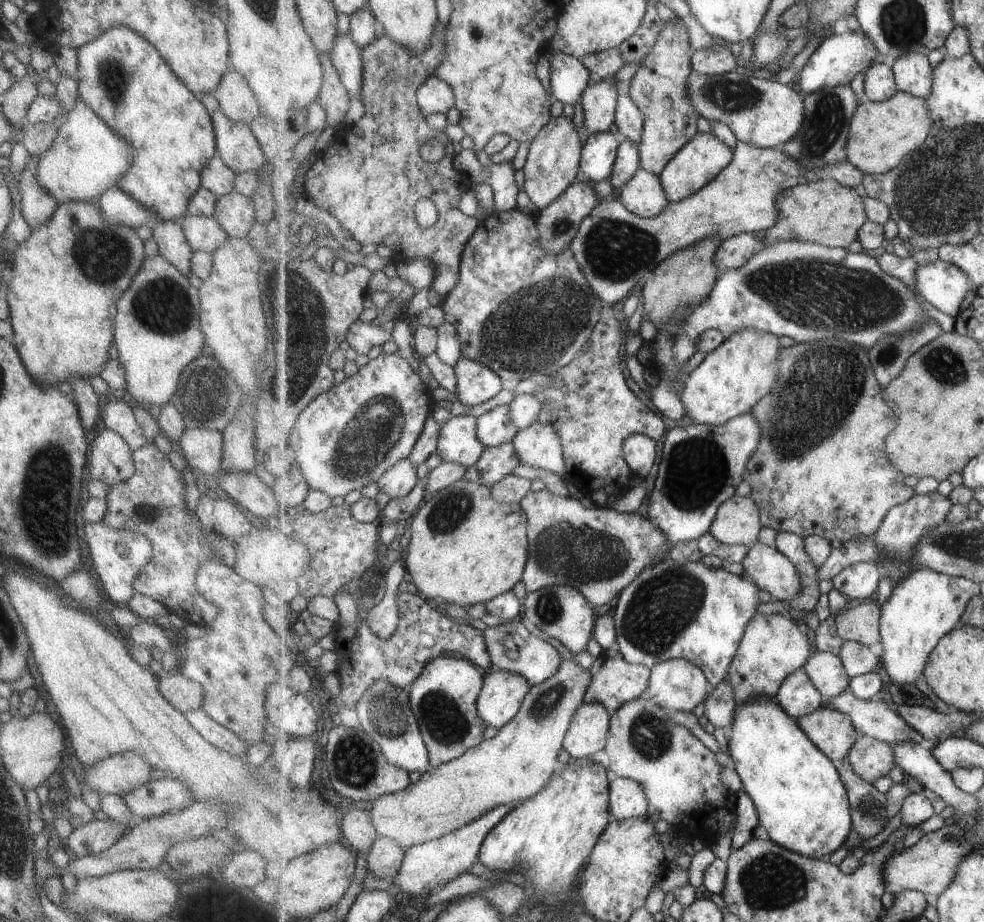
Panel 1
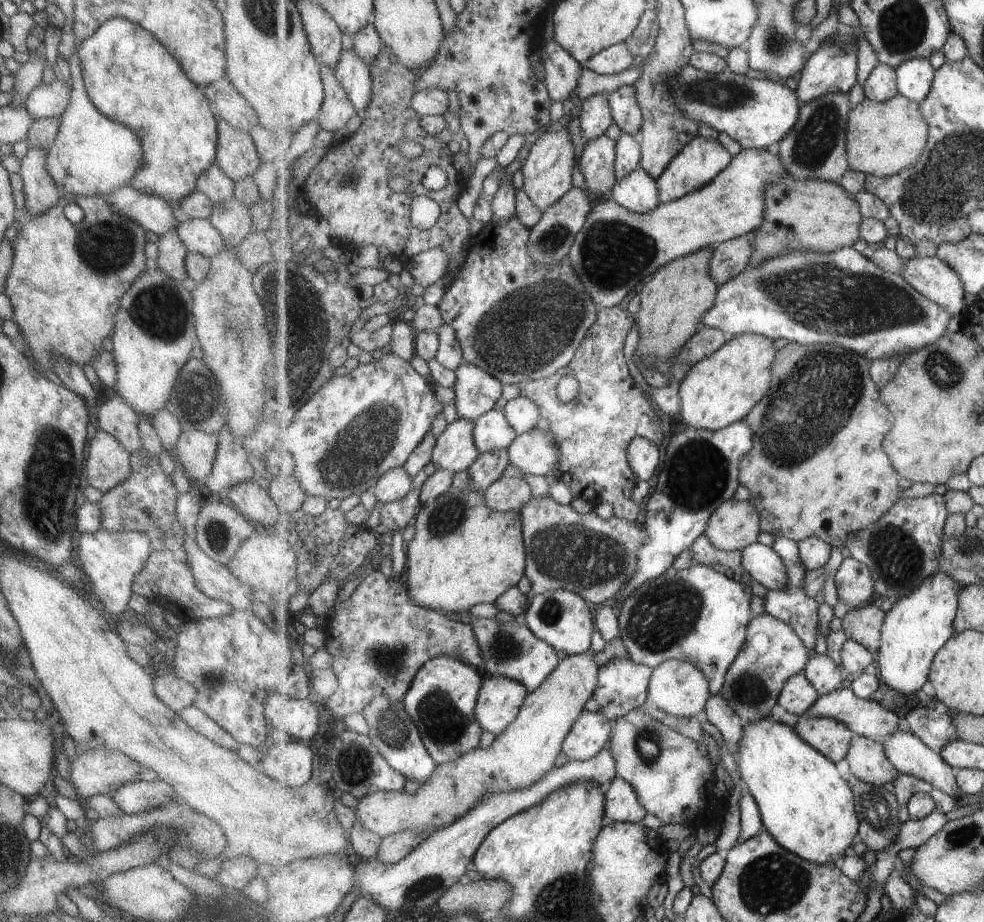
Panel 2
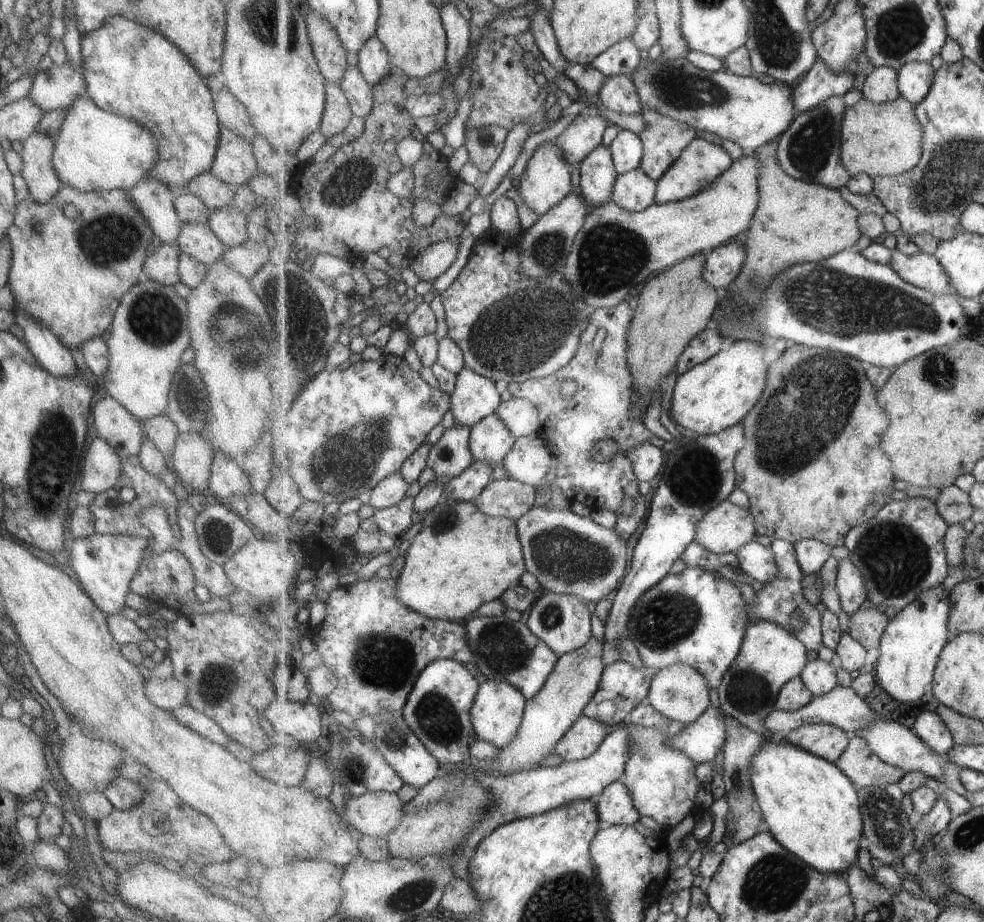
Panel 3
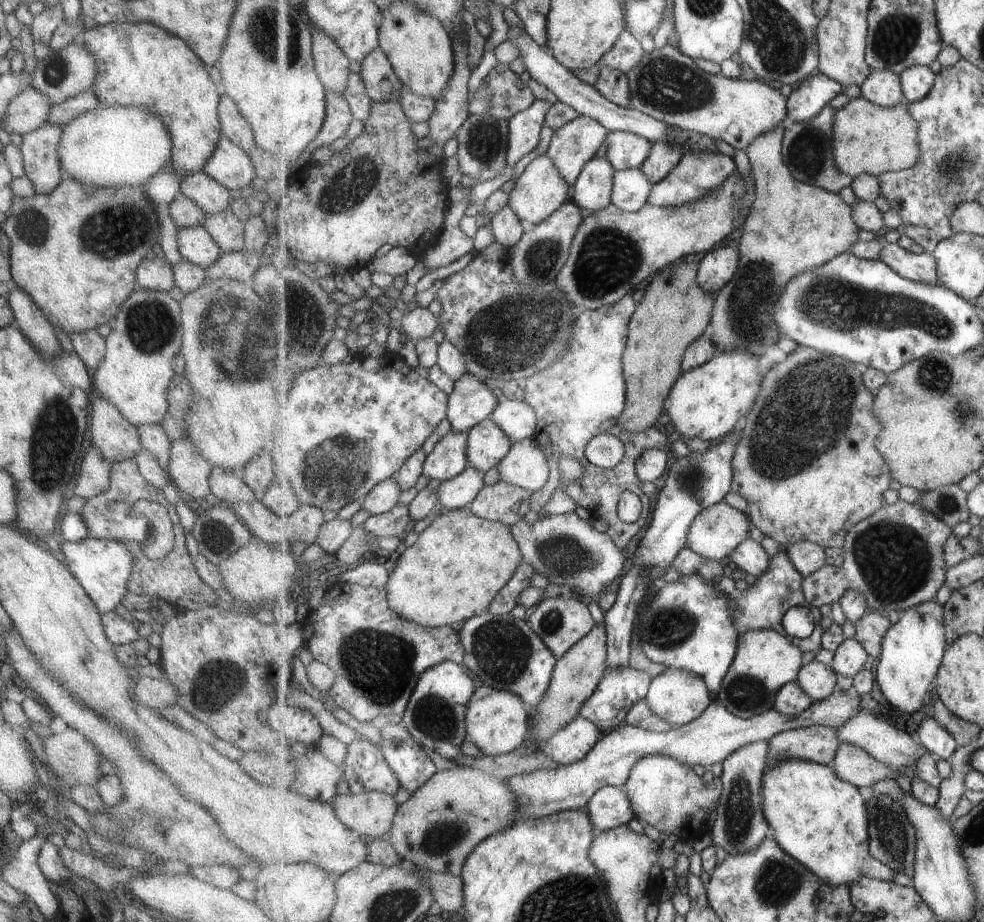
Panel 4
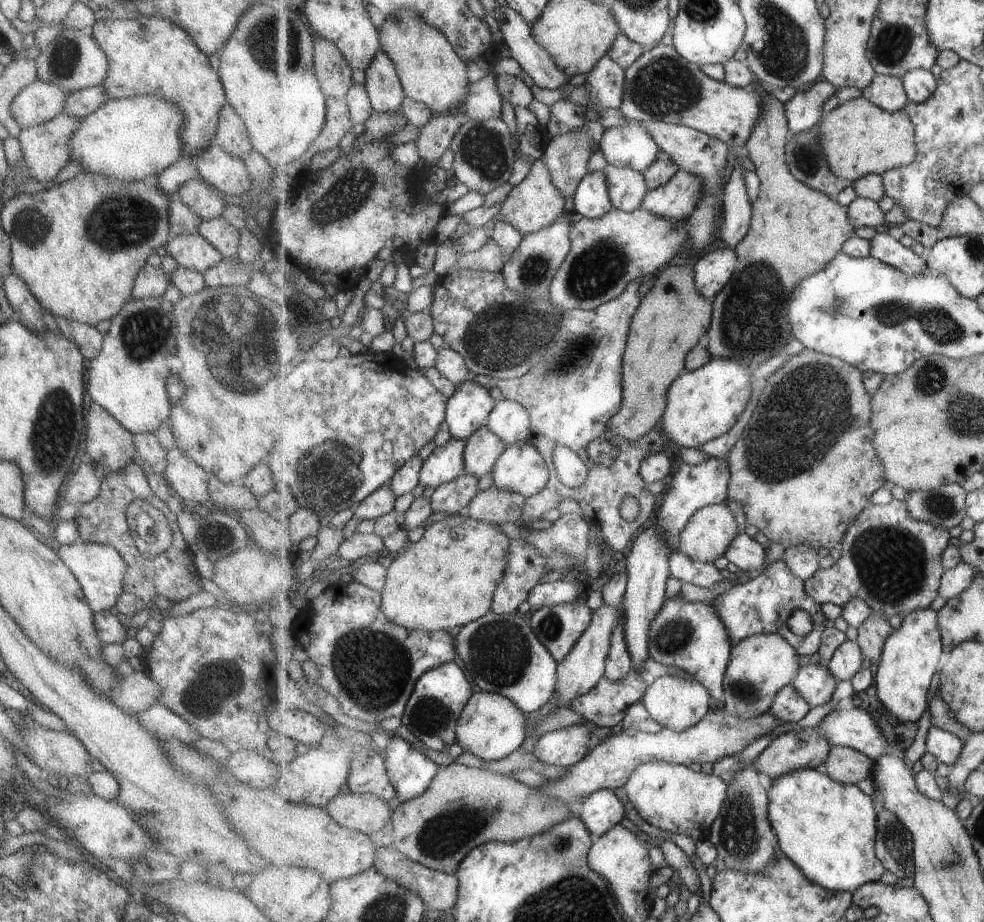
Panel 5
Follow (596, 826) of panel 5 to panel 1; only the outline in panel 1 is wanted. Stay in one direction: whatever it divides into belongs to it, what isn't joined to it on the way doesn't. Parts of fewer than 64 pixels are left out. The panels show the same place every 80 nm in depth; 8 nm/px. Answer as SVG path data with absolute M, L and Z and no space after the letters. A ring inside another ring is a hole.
M614 776L610 782L610 811L613 818L647 817L650 800L644 786L635 779Z

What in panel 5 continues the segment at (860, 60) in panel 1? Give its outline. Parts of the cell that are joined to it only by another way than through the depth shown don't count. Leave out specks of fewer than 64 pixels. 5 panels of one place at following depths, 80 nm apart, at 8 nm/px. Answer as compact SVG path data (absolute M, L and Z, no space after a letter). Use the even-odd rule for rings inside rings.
M817 81L805 91L797 91L787 102L786 117L793 133L802 133L820 122L823 116L823 106L829 98L833 98L837 87L827 81Z

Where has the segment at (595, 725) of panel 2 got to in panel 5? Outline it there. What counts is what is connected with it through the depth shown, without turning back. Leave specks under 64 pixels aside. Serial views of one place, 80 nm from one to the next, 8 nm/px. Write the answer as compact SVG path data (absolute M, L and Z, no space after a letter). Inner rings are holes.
M577 723L547 734L537 742L533 755L545 764L570 769L581 762L591 750L591 730L585 723Z

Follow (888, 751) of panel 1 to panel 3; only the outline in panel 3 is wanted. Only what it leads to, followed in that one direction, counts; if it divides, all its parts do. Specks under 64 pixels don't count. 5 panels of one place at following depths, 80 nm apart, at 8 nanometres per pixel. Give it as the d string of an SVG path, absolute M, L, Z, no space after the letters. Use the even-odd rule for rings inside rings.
M854 736L837 766L852 780L856 787L878 786L898 783L905 774L897 766L886 763L868 743L866 738Z

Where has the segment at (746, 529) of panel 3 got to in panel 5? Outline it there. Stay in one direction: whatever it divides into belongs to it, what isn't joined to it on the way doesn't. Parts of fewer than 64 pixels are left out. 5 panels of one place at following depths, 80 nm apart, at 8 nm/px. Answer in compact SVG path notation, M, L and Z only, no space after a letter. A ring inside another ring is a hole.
M725 502L712 504L698 510L691 517L686 529L683 530L682 542L677 550L683 551L686 555L694 558L694 561L714 563L717 558L726 556L734 540L741 534L741 526L735 518L735 514L729 510Z

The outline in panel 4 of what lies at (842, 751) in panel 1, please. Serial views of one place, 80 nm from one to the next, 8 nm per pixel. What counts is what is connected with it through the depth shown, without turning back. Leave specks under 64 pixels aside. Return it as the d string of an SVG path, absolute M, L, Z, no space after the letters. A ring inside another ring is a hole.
M821 725L799 727L779 733L770 740L768 764L796 758L833 765L842 744L836 728Z

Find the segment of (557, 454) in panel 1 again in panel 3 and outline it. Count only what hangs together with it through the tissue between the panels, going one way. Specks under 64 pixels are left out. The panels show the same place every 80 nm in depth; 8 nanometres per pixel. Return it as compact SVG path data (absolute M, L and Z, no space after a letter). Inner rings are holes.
M539 432L516 439L509 454L502 460L509 477L530 484L543 485L551 466L551 450Z

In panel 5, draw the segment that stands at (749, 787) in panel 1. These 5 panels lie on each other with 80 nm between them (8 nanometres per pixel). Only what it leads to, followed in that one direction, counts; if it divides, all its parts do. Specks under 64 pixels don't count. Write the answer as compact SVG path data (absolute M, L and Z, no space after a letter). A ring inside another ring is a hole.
M801 767L772 781L768 797L768 817L777 833L779 850L795 862L815 884L839 893L852 893L861 885L878 881L885 874L885 865L875 850L878 812L873 797L867 796L859 786L837 782L822 769Z

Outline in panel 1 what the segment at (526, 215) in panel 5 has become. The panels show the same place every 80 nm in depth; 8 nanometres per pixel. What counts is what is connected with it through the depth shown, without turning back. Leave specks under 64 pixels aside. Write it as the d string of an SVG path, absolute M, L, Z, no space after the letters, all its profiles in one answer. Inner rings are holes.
M560 115L553 117L545 125L535 140L530 143L527 159L523 167L524 190L539 211L547 208L561 197L571 185L574 185L582 171L582 148L584 146L577 126L571 117Z

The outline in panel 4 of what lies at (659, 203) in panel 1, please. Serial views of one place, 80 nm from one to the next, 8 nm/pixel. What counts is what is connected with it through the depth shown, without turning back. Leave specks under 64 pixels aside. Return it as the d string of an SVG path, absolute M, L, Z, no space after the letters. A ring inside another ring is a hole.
M642 167L616 171L612 204L624 211L640 211L649 204L654 186Z

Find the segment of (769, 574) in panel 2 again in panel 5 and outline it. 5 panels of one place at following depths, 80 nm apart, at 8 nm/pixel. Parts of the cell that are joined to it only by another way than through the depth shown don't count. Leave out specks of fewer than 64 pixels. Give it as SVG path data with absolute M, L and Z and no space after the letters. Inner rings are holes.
M741 533L734 540L725 557L728 562L732 562L741 571L750 573L752 577L761 574L767 564L765 548L745 533Z

